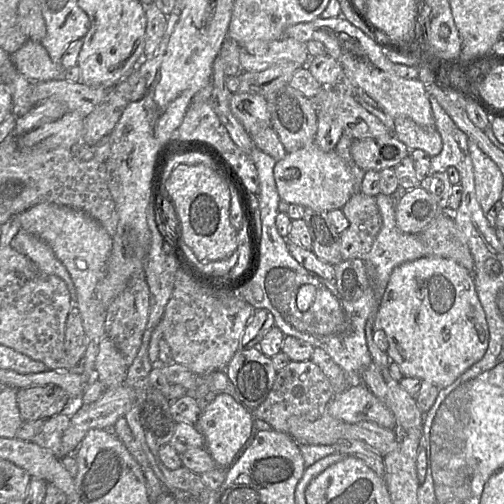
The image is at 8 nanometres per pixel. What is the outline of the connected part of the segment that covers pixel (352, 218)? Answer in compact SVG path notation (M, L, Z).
M355 192L341 210L349 222L348 228L339 234L341 258L364 261L382 227L382 217L376 199L362 192Z

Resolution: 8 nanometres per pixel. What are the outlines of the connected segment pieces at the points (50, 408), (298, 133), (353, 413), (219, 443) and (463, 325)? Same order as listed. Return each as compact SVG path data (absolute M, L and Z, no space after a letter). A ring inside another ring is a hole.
M48 384L17 390L17 403L23 421L47 419L62 412L69 396L59 386Z
M289 85L266 98L271 126L286 153L297 151L314 142L318 112L310 98Z
M363 383L334 394L326 411L332 417L347 423L369 421L390 430L398 428L393 413Z
M217 393L215 399L202 410L196 427L204 438L205 449L218 467L226 470L246 448L252 436L258 432L254 421L252 411L226 393Z
M425 256L420 259L403 263L397 266L392 271L392 274L389 277L385 291L383 293L375 320L375 331L379 329L381 329L386 336L386 340L388 343L386 353L388 355L389 361L391 363L395 363L398 366L403 377L418 378L422 382L427 381L439 389L443 389L450 385L467 369L480 361L487 350L489 342L488 325L484 310L476 293L473 275L471 275L466 269L450 259L432 256Z

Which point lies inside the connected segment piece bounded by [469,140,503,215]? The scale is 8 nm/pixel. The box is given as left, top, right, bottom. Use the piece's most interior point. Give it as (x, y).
(488, 179)

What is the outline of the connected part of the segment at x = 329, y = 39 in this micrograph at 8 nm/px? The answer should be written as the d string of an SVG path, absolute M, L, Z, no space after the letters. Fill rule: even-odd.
M315 18L310 22L288 26L284 37L299 42L320 41L326 53L335 58L342 66L343 76L357 89L374 99L393 119L404 116L423 127L435 127L429 94L425 84L419 79L404 79L394 71L391 62L374 38L367 36L345 18Z

